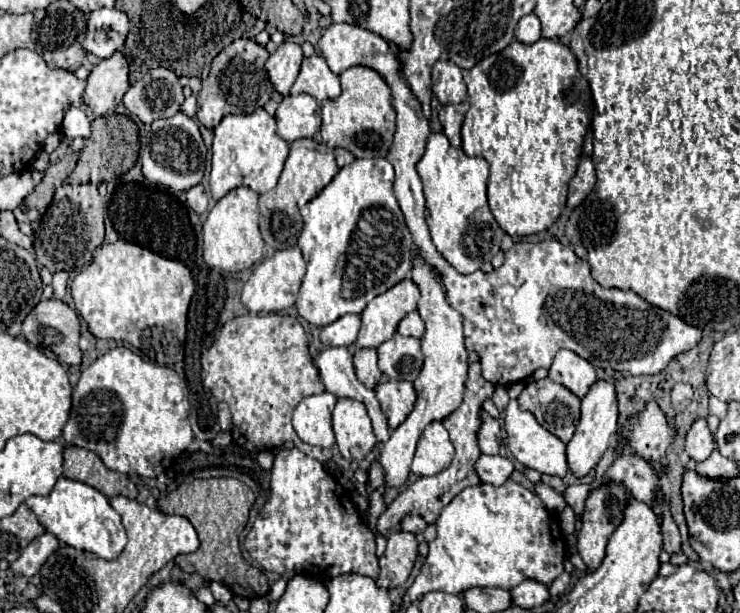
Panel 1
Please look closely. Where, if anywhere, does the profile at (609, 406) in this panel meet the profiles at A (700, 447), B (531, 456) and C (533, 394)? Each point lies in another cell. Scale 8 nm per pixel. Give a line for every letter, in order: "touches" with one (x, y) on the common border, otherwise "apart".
A: apart
B: touches (566, 458)
C: touches (577, 423)

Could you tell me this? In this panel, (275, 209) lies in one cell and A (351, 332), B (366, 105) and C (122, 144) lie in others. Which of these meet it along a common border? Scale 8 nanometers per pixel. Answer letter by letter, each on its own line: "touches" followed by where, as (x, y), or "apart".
A: apart
B: touches (327, 145)
C: apart

